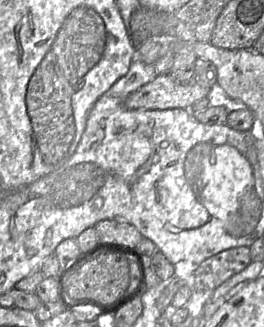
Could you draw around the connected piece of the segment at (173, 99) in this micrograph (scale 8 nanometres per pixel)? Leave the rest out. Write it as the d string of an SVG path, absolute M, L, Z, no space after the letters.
M157 75L151 82L129 94L124 105L129 110L189 109L191 105L209 94L209 88L198 83L179 84L169 75Z

